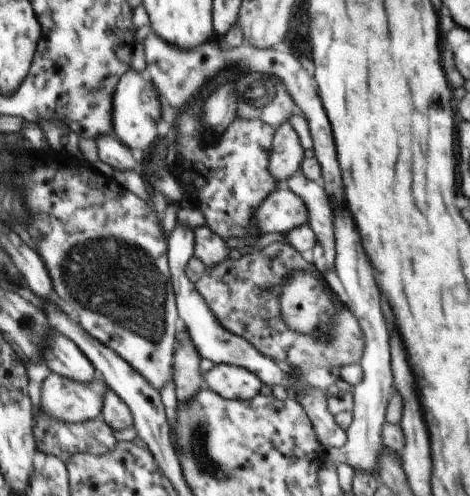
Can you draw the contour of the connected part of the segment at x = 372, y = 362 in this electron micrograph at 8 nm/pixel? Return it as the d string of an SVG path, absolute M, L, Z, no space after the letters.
M335 208L334 239L336 244L336 275L343 285L343 303L357 319L364 338L364 349L358 362L362 370L362 378L353 387L352 392L352 425L346 430L347 442L337 449L326 449L328 459L339 466L341 463L351 468L365 469L376 475L378 454L385 450L382 443L382 426L386 423L386 410L395 391L391 365L389 363L389 329L385 321L385 313L381 311L381 295L373 281L373 269L359 245L359 233L355 233L355 225L351 215L343 209Z

